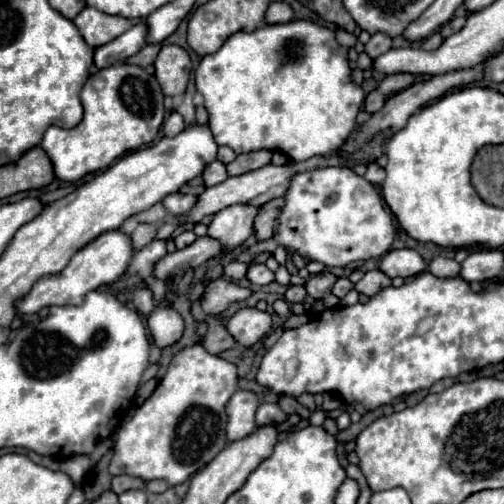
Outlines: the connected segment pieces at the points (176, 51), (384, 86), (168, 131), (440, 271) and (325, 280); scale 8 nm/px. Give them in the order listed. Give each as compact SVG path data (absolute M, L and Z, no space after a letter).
M163 45L155 61L155 77L163 89L163 95L179 97L185 93L191 73L189 53L177 45Z
M395 73L395 75L387 75L381 83L379 83L379 91L385 95L393 95L397 91L407 89L409 85L413 85L415 77L409 73Z
M173 111L173 113L163 121L163 133L165 133L167 137L175 137L175 135L179 135L183 129L185 129L183 117L181 117L177 111Z
M435 257L429 263L429 271L435 277L457 277L459 275L459 267L461 265L455 259L449 259L449 257Z
M329 271L319 273L319 275L313 275L309 279L309 283L305 285L307 295L313 297L313 299L325 299L325 297L331 295L331 287L335 285L335 281L337 281L337 277L331 275Z

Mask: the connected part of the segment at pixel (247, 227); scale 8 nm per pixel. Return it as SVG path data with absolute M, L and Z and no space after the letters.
M227 207L213 217L207 237L215 239L223 247L221 257L235 251L251 235L255 211L255 207Z

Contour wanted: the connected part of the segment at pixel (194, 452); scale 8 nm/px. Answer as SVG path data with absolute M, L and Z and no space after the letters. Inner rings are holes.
M199 343L179 351L153 395L117 429L111 475L133 475L147 481L165 479L169 485L189 479L225 449L225 403L235 391L237 371L233 363L209 355Z

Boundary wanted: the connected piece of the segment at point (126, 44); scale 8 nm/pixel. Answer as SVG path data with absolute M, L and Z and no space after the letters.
M139 23L139 25L131 27L129 31L125 31L123 35L119 35L119 39L113 39L111 43L97 47L95 49L97 69L111 67L111 65L121 63L127 57L135 55L145 45L145 35L147 35L147 27L145 27L145 23Z

